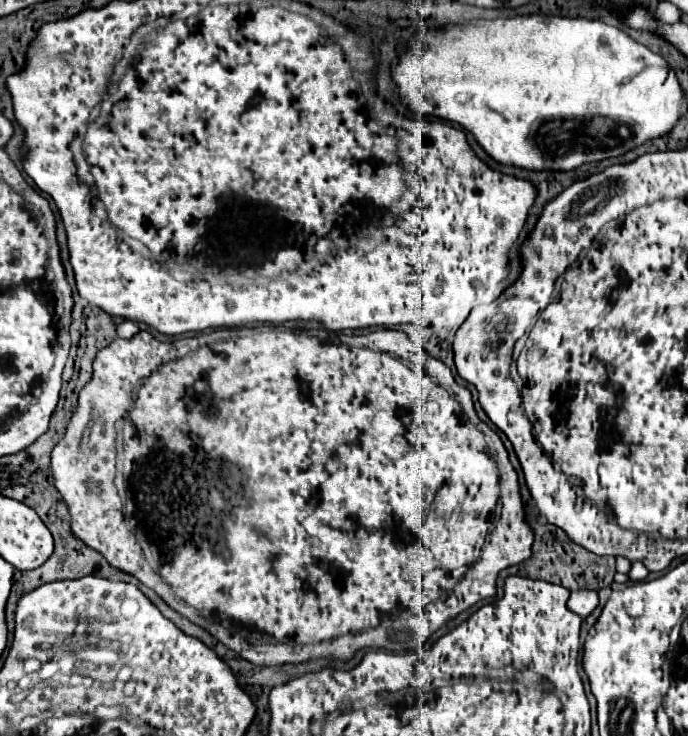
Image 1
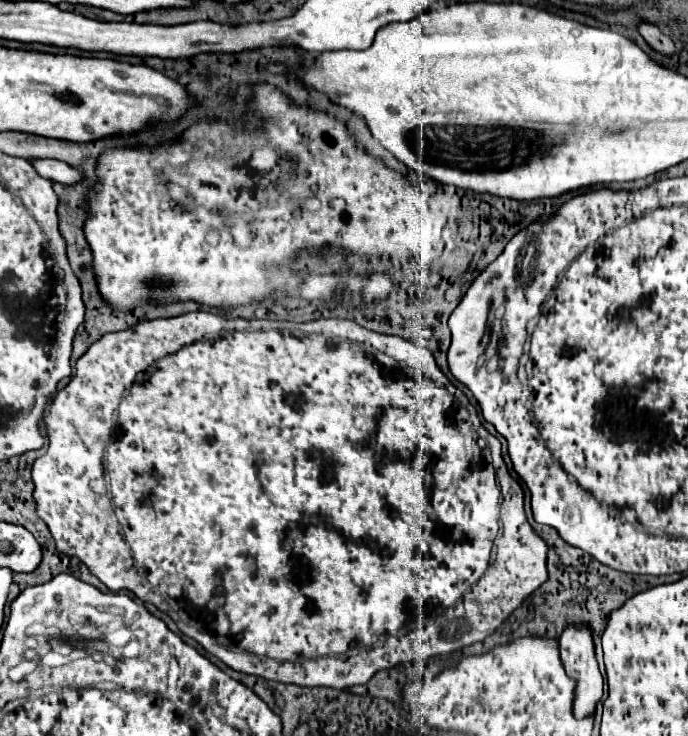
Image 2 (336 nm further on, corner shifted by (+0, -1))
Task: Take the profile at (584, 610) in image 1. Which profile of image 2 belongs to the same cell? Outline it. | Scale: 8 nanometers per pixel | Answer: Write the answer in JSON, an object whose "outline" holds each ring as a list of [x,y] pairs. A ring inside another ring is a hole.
{"outline":[[[571,626],[565,628],[565,632],[559,638],[559,650],[561,650],[561,660],[567,666],[567,674],[575,680],[575,698],[573,698],[573,716],[585,718],[595,714],[595,706],[603,696],[603,676],[599,672],[597,660],[595,660],[595,648],[591,640],[591,632],[585,626]]]}

